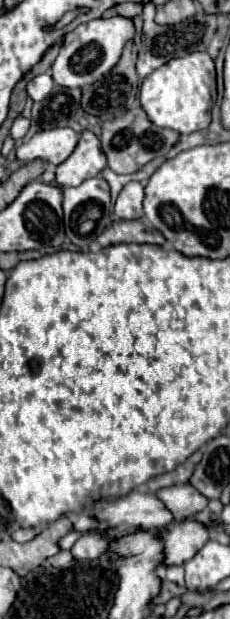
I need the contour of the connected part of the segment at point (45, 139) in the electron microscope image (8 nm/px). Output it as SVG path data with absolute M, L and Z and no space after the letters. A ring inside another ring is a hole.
M52 128L36 132L28 142L18 146L16 154L22 162L46 160L54 166L62 164L76 148L78 134L72 128Z

